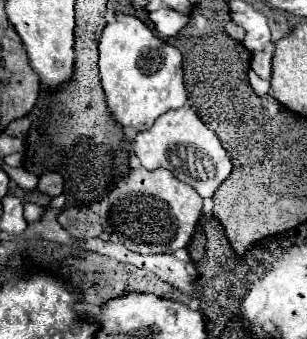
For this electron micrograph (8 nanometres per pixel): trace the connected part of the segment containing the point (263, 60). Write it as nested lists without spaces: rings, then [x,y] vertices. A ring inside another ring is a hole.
[[[258,52],[258,54],[252,56],[252,70],[254,70],[262,80],[270,80],[270,76],[272,76],[270,60],[272,60],[272,54],[268,54],[268,52]]]

